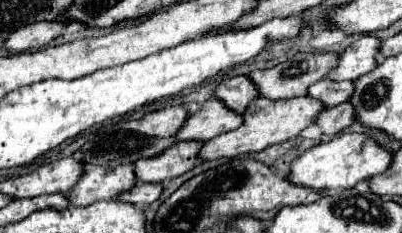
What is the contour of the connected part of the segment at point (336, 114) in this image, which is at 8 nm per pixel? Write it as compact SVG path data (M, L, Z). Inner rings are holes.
M346 101L338 107L322 111L316 119L316 125L320 125L322 133L326 133L326 135L338 135L342 129L350 127L354 121L356 121L354 119L354 107L350 107L350 103Z

